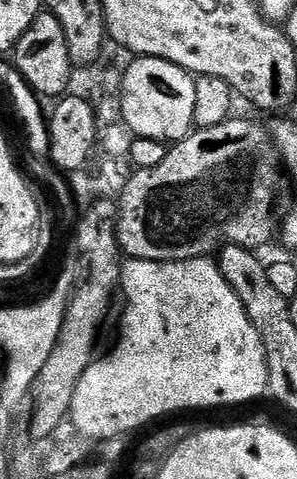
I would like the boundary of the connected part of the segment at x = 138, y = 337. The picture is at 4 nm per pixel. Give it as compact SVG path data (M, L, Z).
M140 258L127 260L123 263L123 277L121 279L121 302L123 298L123 327L119 330L119 343L112 348L111 354L96 357L91 367L81 376L77 384L77 392L73 392L73 404L69 415L70 425L75 425L74 433L88 440L107 438L115 440L119 434L127 434L154 418L163 418L174 410L199 410L202 406L239 406L242 402L251 402L254 398L267 394L267 361L261 344L261 336L257 328L249 320L245 308L240 302L228 300L223 302L225 286L221 272L217 268L207 267L207 258L194 258L180 262L146 262Z

